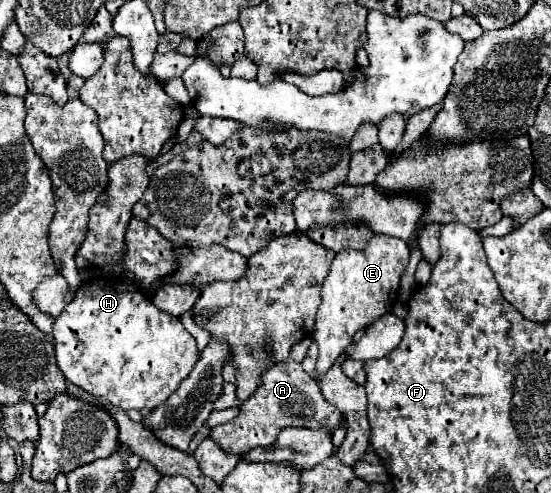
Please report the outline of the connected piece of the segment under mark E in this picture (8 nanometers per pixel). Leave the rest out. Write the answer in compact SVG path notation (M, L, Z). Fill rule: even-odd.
M386 234L372 236L366 250L342 250L334 256L330 272L322 282L322 304L318 308L312 332L312 338L318 346L316 374L322 374L338 360L342 350L352 342L360 328L366 328L378 316L392 310L408 256L410 250L406 242Z

